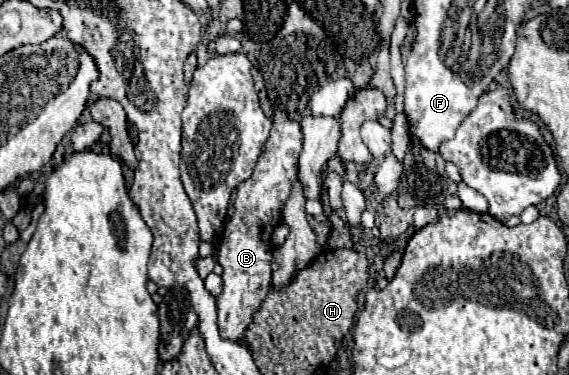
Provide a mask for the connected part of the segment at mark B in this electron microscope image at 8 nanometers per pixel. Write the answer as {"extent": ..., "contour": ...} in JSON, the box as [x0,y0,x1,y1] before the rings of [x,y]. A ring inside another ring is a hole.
{"extent":[217,109,301,341],"contour":[[[275,109],[271,135],[261,151],[253,175],[239,185],[235,213],[225,224],[218,247],[217,262],[223,265],[223,291],[217,295],[219,333],[231,341],[243,341],[245,325],[261,307],[271,289],[271,233],[281,221],[281,205],[289,197],[293,177],[297,177],[297,159],[301,153],[301,125],[291,121],[285,111]]]}

